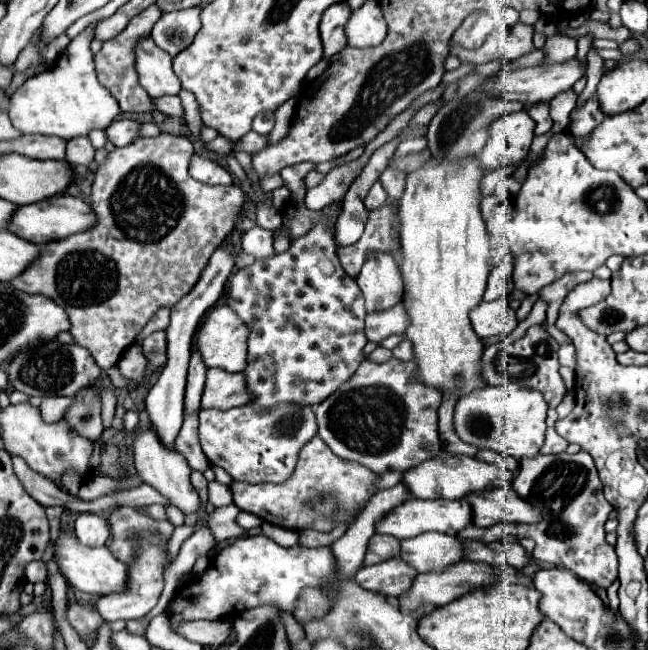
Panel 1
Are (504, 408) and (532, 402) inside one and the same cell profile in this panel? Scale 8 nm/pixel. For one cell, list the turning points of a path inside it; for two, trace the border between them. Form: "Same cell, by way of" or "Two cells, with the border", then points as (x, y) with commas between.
Same cell, by way of (519, 407)

